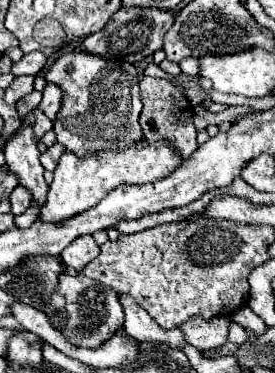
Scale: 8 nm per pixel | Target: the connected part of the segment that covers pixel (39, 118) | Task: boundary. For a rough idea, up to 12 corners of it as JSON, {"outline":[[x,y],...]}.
{"outline":[[38,107],[34,109],[36,141],[52,129],[54,121]]}

